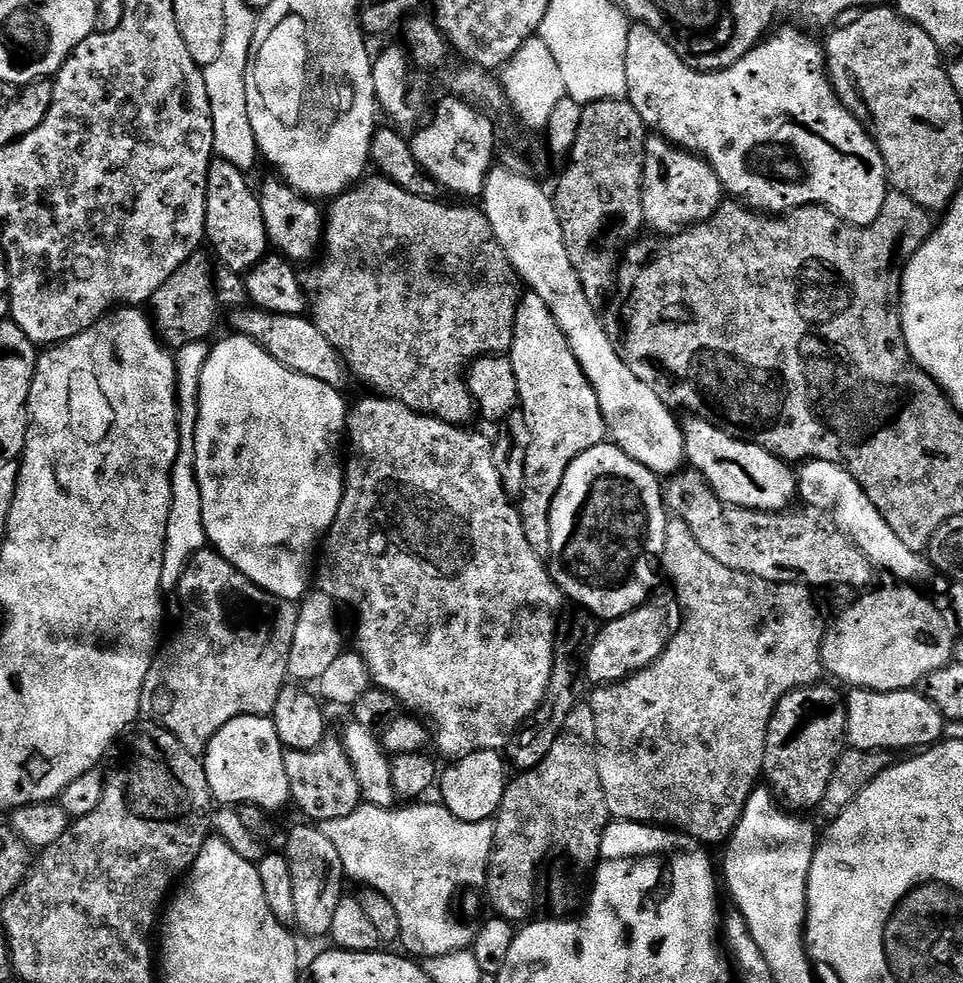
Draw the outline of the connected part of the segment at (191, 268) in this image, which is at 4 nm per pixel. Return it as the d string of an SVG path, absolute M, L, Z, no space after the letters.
M201 250L194 253L186 262L182 262L182 266L178 266L178 270L174 270L174 274L170 274L167 282L158 286L158 290L152 296L152 327L169 349L179 350L191 344L205 343L209 339L207 336L215 330L222 314L222 307L216 300L213 275L213 257L207 251Z

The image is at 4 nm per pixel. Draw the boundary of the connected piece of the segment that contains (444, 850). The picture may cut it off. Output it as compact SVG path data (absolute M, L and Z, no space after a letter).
M362 802L352 811L350 814L346 814L346 818L334 818L333 820L323 821L319 825L320 832L330 838L330 842L334 844L334 850L338 850L338 858L342 858L342 866L344 867L344 875L349 881L357 880L357 885L373 888L378 890L386 898L390 898L390 902L394 906L394 910L398 910L398 926L400 927L400 938L398 941L399 947L409 957L421 958L425 961L433 960L439 956L445 956L451 952L463 952L471 949L472 937L474 935L473 929L467 928L462 921L456 920L456 916L452 913L452 899L455 898L456 892L463 893L465 890L477 890L483 889L486 882L486 870L488 869L488 863L490 862L490 854L492 853L492 847L494 846L494 834L496 833L496 825L492 820L483 820L482 822L462 822L458 818L454 818L454 814L450 814L450 810L446 810L444 805L439 802L433 802L433 804L424 804L428 802L412 802L407 806L400 806L404 808L395 807L392 808L379 808L373 804Z

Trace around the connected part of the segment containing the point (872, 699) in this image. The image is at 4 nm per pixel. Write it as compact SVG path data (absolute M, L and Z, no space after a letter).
M852 690L847 693L848 709L847 743L863 752L891 752L899 754L903 748L927 750L941 743L944 735L944 716L918 690L907 692L865 692Z

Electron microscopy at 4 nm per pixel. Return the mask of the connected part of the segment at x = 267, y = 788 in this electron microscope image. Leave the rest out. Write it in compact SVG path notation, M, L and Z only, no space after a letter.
M240 715L231 719L219 728L202 757L213 799L222 806L257 806L268 814L282 809L291 801L285 751L271 717Z

